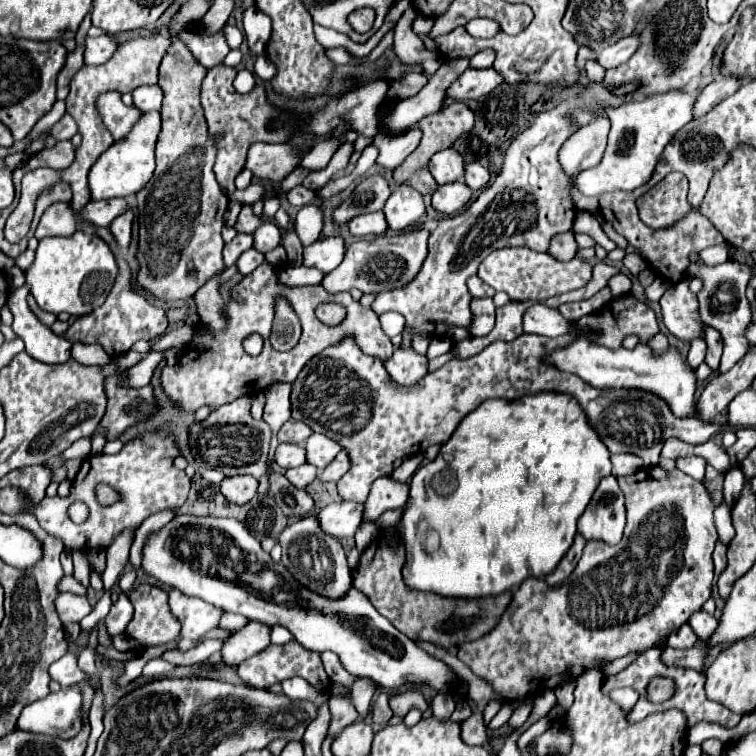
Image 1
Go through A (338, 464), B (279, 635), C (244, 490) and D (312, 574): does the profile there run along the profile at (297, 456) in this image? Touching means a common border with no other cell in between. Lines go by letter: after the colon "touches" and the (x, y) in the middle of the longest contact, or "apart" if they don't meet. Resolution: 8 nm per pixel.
A: apart
B: apart
C: apart
D: apart

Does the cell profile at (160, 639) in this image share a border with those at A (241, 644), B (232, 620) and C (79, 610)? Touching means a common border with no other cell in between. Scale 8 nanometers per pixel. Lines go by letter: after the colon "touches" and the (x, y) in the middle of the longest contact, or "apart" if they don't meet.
A: apart
B: apart
C: apart

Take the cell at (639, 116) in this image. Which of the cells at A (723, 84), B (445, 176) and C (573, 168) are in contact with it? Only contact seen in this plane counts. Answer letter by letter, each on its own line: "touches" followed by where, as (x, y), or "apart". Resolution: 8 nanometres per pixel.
A: touches (692, 106)
B: apart
C: touches (594, 166)

